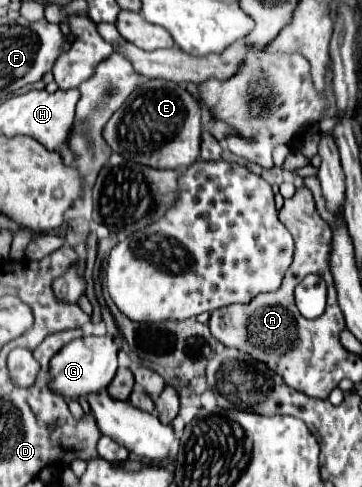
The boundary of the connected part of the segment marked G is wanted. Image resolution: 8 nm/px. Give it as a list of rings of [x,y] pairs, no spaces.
[[[81,336],[69,342],[51,360],[51,388],[67,400],[87,396],[89,392],[103,392],[117,372],[117,344],[111,336]]]

